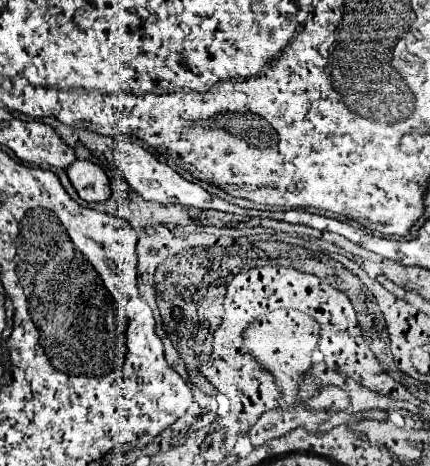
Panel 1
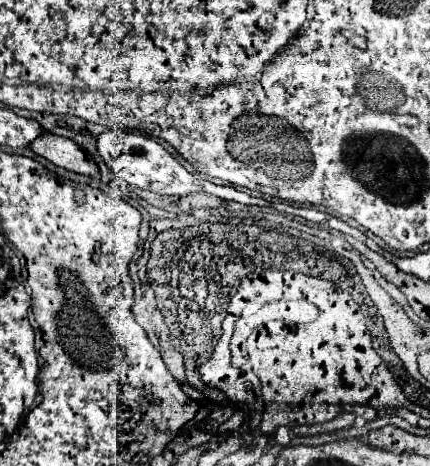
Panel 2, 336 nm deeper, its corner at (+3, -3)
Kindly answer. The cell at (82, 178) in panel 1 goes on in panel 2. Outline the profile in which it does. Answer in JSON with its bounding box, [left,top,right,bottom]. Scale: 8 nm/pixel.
[29,132,99,176]

